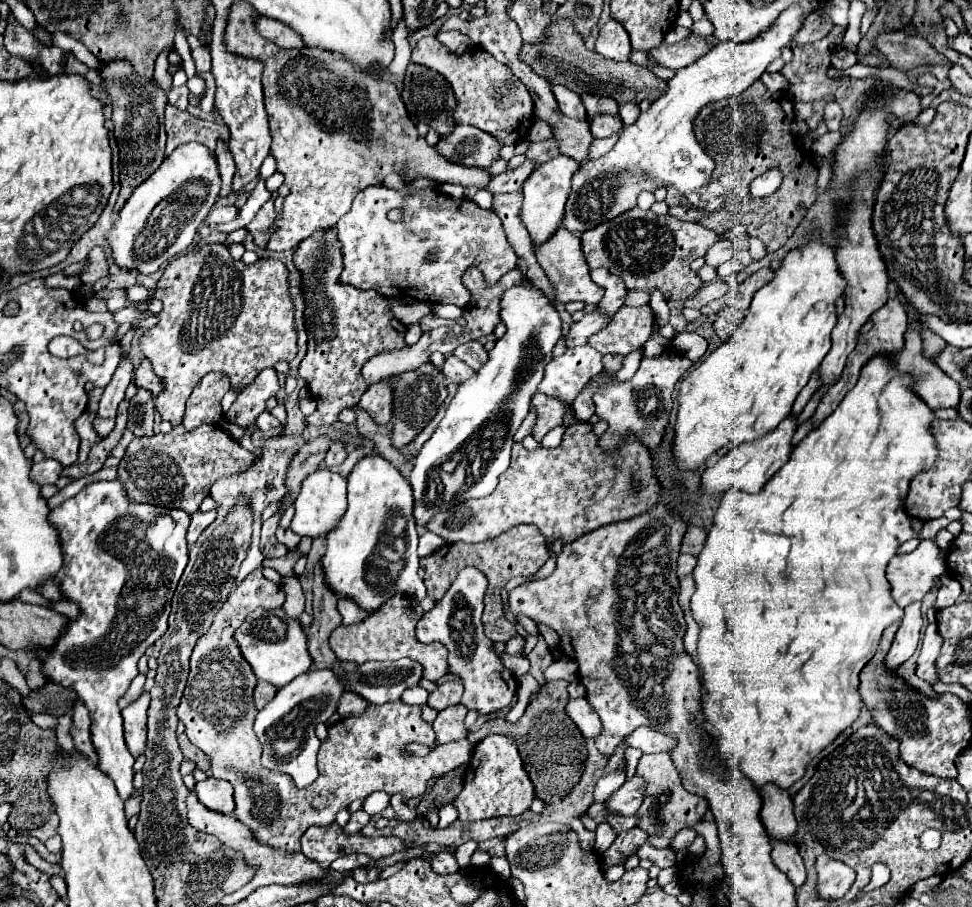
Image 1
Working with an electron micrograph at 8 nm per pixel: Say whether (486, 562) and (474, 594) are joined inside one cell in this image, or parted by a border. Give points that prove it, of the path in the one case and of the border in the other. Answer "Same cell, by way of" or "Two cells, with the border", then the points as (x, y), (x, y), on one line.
Two cells, with the border (447, 591), (456, 575), (464, 567), (474, 566), (482, 571), (485, 578), (488, 578), (488, 588), (484, 599), (485, 607), (481, 618), (483, 621)

